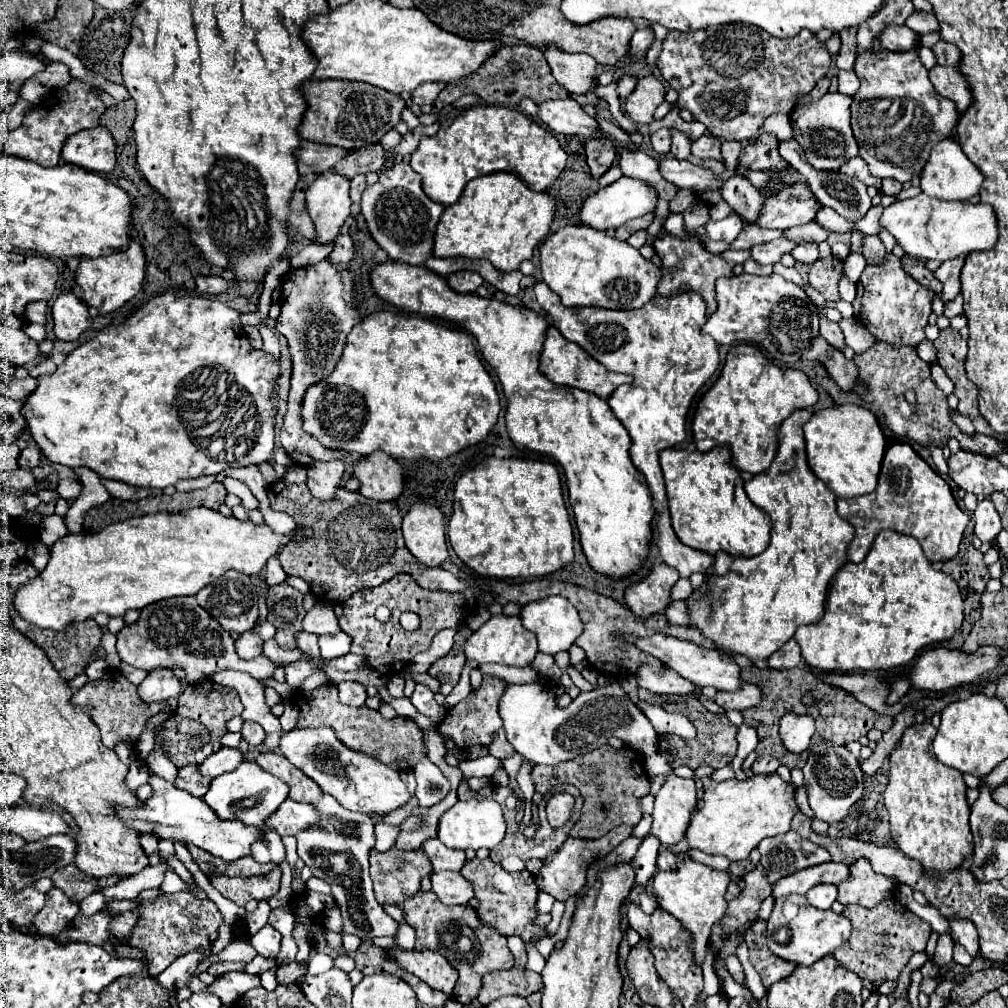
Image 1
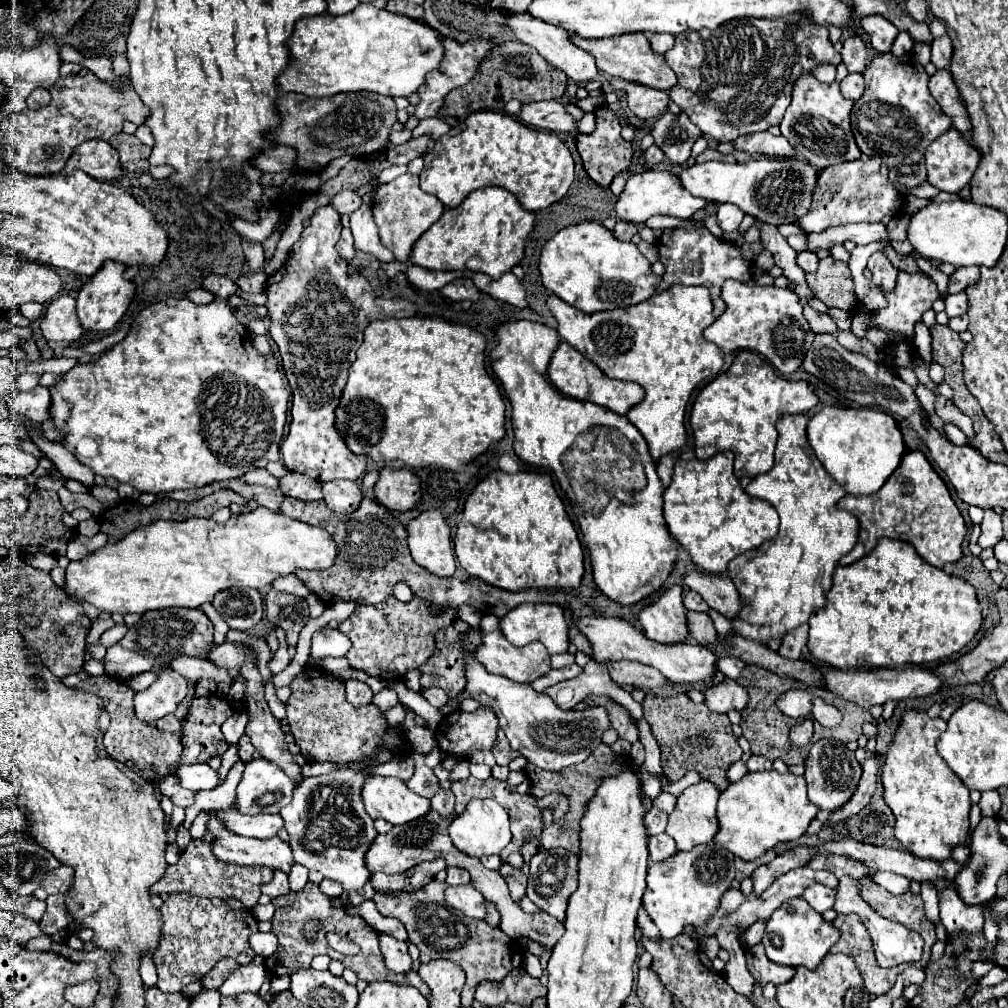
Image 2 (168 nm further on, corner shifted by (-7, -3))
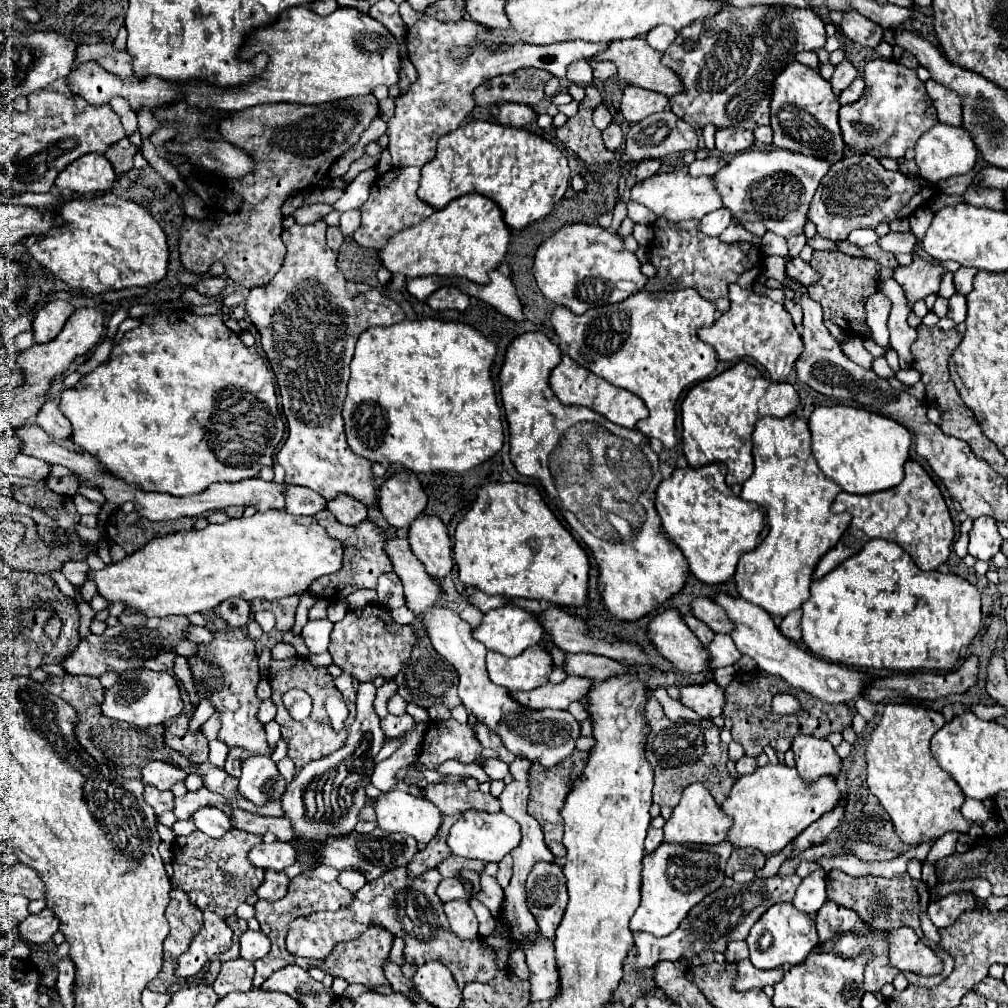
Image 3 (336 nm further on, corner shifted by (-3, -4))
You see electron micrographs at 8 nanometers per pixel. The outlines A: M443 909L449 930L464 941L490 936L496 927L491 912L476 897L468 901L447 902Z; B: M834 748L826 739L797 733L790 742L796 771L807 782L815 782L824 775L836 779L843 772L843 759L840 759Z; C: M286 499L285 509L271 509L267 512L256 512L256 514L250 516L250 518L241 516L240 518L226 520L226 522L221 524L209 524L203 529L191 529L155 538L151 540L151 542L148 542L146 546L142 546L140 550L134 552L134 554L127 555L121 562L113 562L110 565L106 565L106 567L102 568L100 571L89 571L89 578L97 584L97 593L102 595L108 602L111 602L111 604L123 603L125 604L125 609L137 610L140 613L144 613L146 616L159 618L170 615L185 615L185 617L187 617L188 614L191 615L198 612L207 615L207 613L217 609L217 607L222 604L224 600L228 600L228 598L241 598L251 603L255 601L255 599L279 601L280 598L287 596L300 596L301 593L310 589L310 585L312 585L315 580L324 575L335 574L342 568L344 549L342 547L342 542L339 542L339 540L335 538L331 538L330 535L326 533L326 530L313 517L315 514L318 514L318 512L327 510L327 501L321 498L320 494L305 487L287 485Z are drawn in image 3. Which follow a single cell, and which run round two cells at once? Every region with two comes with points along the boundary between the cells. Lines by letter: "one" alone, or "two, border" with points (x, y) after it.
A: two, border (468, 901), (467, 904), (476, 917), (478, 923), (477, 934), (480, 937)
B: one
C: two, border (285, 508), (292, 514), (312, 516)

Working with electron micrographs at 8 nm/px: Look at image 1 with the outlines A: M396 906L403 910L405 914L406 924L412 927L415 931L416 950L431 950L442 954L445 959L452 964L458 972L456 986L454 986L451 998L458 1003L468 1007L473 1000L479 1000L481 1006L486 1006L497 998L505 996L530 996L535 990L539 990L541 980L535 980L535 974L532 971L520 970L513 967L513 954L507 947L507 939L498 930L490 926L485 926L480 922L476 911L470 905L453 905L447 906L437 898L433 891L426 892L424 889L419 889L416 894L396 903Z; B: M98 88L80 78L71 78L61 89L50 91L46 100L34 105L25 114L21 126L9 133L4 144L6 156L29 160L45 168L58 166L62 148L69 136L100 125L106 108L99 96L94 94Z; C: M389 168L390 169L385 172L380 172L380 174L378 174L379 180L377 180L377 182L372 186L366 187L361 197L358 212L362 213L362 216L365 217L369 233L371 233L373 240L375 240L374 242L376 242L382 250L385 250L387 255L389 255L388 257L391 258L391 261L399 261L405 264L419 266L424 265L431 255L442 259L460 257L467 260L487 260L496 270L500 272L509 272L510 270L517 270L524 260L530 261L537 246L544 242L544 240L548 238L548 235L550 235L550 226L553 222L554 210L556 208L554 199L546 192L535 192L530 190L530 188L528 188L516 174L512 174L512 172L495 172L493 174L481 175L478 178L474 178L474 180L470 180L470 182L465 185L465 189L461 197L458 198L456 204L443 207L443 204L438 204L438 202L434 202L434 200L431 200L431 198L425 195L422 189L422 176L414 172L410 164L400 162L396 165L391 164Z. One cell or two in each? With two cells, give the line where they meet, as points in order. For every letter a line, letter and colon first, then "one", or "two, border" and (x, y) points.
A: two, border (513, 967), (496, 969), (486, 973), (481, 979), (476, 998)
B: one
C: two, border (444, 207), (434, 229), (433, 254)

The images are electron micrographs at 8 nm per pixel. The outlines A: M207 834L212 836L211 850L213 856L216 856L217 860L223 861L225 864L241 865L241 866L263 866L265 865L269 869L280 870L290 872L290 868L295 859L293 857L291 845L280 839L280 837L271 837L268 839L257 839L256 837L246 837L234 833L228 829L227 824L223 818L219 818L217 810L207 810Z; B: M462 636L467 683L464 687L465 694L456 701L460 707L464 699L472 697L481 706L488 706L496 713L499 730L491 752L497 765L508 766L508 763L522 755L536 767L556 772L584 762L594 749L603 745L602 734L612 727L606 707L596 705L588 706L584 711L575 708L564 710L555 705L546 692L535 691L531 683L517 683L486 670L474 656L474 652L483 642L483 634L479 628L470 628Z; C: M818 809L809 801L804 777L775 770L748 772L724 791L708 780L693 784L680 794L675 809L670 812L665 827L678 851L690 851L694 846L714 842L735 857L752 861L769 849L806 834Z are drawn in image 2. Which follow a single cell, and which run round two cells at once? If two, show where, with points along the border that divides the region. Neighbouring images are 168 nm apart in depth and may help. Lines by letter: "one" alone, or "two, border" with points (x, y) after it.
A: one
B: two, border (499, 728), (503, 730), (508, 743), (519, 754)
C: two, border (721, 792), (716, 803), (717, 830), (712, 838), (713, 841)

